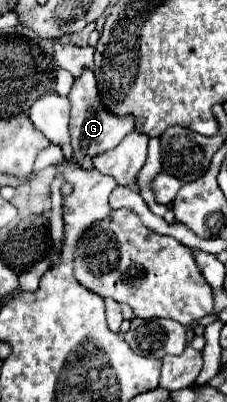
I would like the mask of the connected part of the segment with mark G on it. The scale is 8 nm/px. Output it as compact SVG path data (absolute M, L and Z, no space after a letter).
M84 70L72 84L72 90L68 94L70 100L70 136L72 136L72 148L74 148L74 156L78 158L78 162L82 160L82 156L96 156L102 154L110 148L114 148L122 136L126 136L130 130L134 130L134 116L124 114L118 116L114 112L110 112L96 88L96 76L92 70Z

